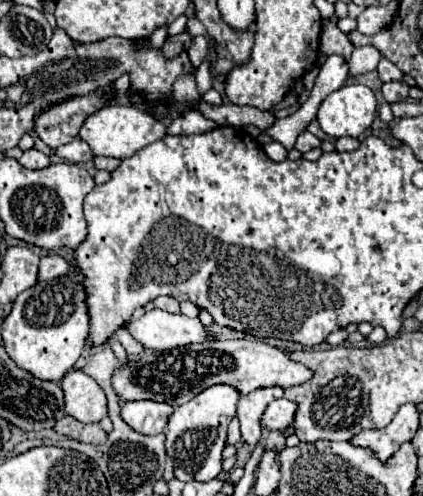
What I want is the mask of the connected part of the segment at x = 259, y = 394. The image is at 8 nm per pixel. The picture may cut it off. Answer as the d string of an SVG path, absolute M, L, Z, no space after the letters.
M281 387L260 388L244 395L238 403L238 421L242 431L242 441L248 445L256 445L262 439L260 419L270 401L282 398L284 390Z

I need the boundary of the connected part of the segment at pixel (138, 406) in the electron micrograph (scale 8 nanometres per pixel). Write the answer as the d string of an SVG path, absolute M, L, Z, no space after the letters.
M150 399L128 401L122 407L122 419L142 435L158 435L168 425L174 407Z

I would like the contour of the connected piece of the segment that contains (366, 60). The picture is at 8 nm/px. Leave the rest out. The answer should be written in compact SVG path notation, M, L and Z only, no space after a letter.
M364 45L364 47L356 47L352 57L350 57L350 77L358 77L358 75L364 75L368 71L374 71L378 61L380 61L380 51L370 47L370 45Z

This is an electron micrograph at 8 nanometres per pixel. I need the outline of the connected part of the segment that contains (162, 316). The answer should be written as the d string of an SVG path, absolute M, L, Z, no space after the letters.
M162 309L146 311L140 319L130 323L128 331L144 349L152 351L168 351L190 343L210 341L208 329L198 317L186 317Z

